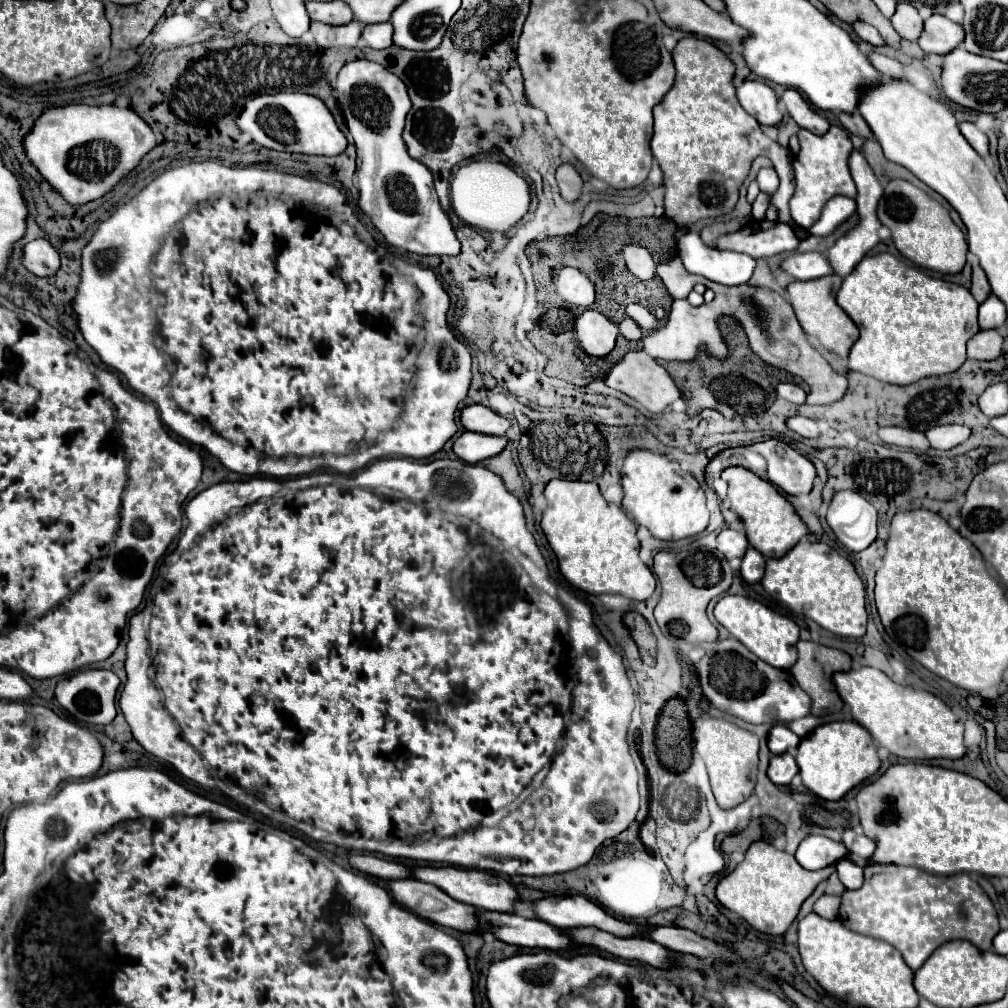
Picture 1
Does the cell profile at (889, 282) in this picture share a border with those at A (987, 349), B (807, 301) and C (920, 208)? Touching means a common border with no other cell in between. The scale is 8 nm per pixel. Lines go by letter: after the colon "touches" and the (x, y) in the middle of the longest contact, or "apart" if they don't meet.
A: touches (967, 341)
B: touches (848, 317)
C: touches (909, 261)

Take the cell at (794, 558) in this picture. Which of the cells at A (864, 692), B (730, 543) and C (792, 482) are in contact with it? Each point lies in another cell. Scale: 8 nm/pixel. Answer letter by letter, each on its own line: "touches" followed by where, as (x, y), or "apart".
A: apart
B: apart
C: apart

